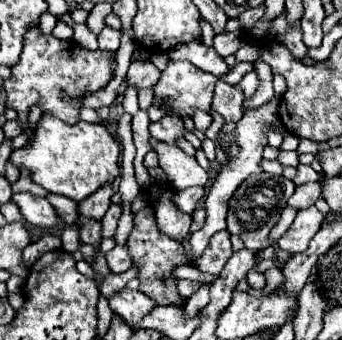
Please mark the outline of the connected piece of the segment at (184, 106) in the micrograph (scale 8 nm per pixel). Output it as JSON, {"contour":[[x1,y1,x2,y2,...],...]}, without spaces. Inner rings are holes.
{"contour":[[171,60,169,66,161,72,159,82,153,86,153,104,159,106,165,114,175,114,181,120,185,116,193,116,195,110,209,112,215,84,217,84,217,76,197,70,197,66,193,66,191,62,185,62,185,60,173,62]]}

